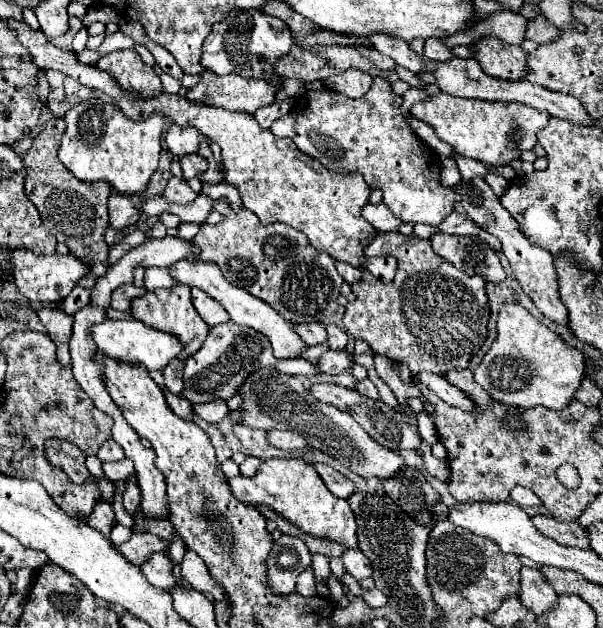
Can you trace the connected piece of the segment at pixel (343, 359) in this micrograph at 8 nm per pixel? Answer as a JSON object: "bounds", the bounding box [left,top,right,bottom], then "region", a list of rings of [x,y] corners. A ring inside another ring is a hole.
{"bounds":[318,349,352,375],"region":[[[342,349],[342,351],[328,351],[322,355],[318,367],[322,373],[326,375],[338,375],[342,373],[344,369],[348,369],[352,365],[352,355],[348,353],[348,349]]]}

